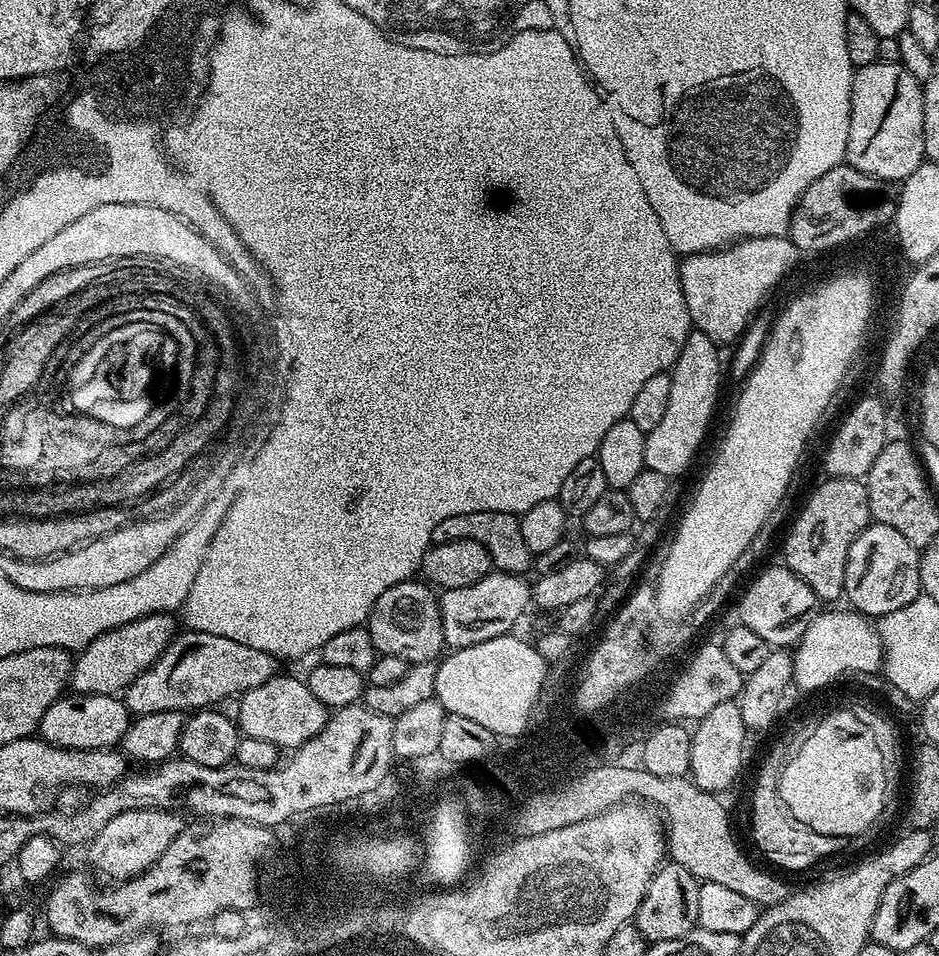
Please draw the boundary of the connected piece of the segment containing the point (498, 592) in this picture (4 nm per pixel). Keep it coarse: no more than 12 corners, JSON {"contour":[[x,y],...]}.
{"contour":[[492,570],[438,599],[445,645],[509,635],[530,608],[520,574]]}

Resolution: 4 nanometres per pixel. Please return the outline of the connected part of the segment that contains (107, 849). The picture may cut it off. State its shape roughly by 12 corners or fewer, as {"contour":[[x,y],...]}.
{"contour":[[126,810],[88,860],[109,881],[140,876],[186,826],[179,811]]}

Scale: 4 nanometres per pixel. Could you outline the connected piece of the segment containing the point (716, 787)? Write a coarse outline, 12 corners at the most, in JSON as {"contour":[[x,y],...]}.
{"contour":[[714,706],[692,732],[691,780],[724,794],[744,764],[742,710]]}

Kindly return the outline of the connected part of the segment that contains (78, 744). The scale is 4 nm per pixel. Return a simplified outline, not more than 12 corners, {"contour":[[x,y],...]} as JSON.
{"contour":[[65,694],[42,714],[39,739],[115,749],[128,733],[119,695]]}

